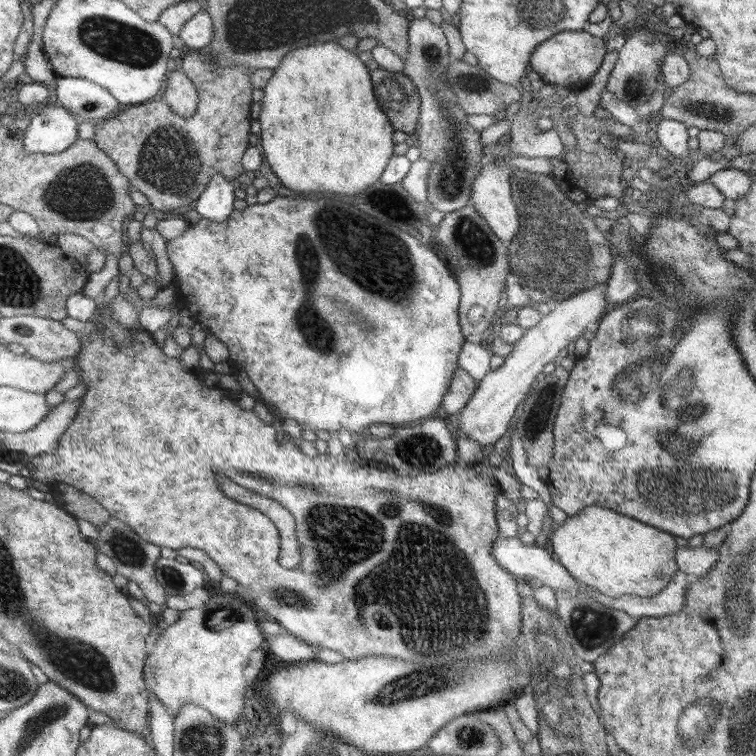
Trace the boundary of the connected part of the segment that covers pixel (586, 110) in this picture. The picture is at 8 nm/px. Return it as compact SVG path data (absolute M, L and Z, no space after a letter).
M607 52L604 55L603 61L600 62L595 76L591 78L591 82L585 89L575 94L578 112L583 116L588 117L589 115L593 115L593 110L599 105L600 92L605 89L608 74L611 72L616 60L616 52Z

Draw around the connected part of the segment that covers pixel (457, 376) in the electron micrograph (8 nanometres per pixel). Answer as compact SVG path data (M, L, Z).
M457 367L452 374L451 384L440 402L440 408L443 408L450 418L457 416L470 400L476 386L477 384L474 384L474 380L467 372Z

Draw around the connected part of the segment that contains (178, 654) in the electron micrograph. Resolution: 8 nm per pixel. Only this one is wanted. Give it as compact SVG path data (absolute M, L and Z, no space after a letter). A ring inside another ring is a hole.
M219 592L211 595L209 600L198 608L189 608L181 611L179 618L169 626L165 626L161 635L154 644L153 651L145 661L145 686L171 715L179 712L179 709L190 702L195 706L207 710L213 718L221 722L233 722L241 708L243 708L243 668L247 664L247 656L251 650L259 648L263 642L261 630L257 626L256 610L249 610L239 598L231 596L231 593Z

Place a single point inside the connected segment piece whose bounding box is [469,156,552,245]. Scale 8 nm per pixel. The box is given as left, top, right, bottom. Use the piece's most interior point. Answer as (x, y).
(490, 194)

